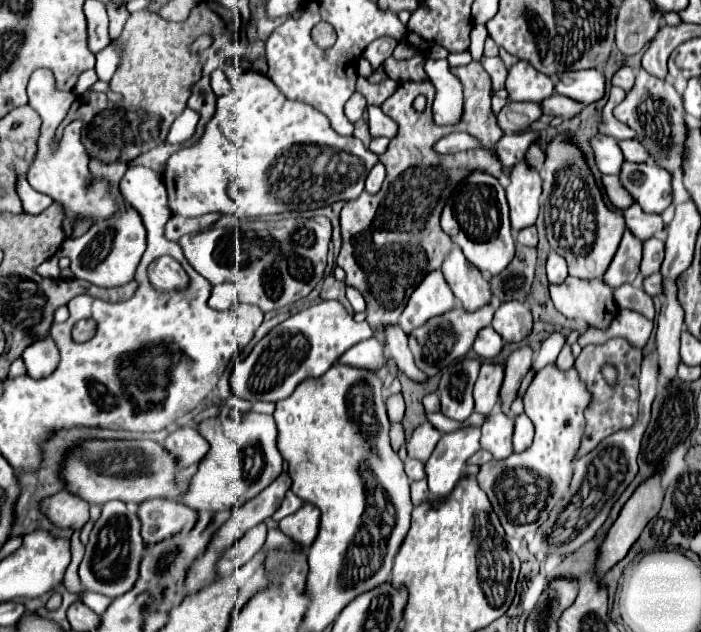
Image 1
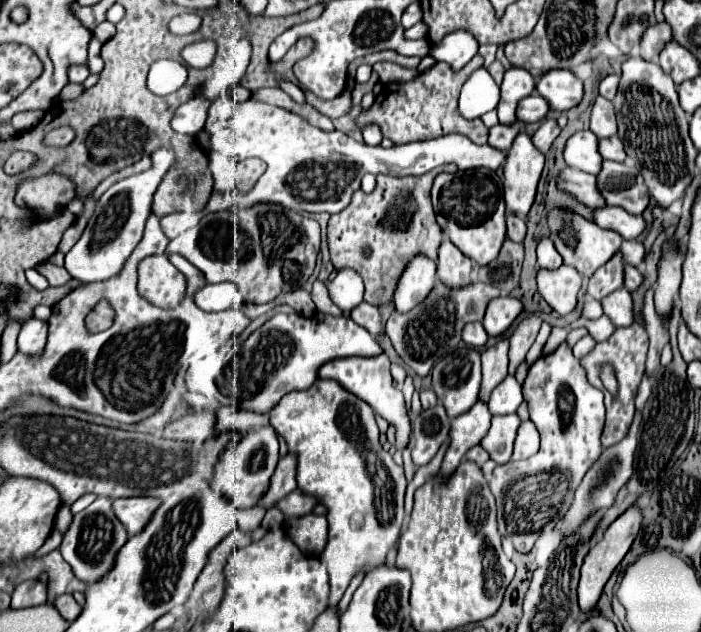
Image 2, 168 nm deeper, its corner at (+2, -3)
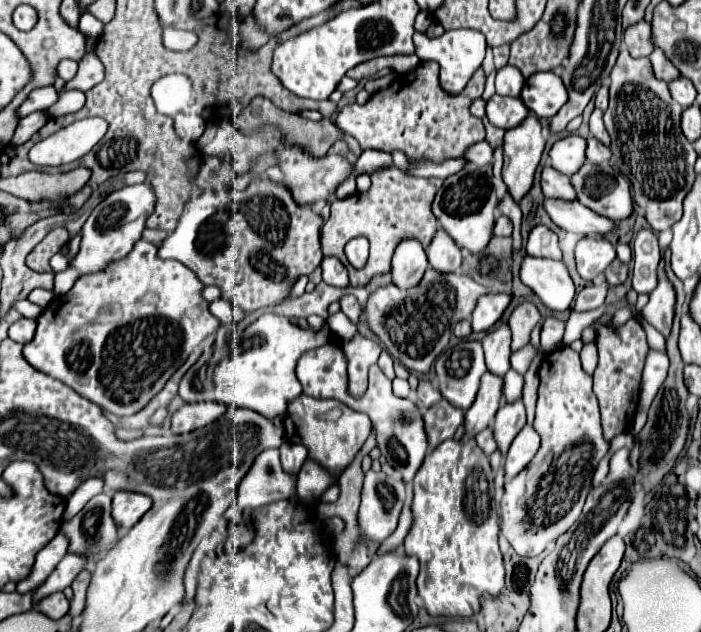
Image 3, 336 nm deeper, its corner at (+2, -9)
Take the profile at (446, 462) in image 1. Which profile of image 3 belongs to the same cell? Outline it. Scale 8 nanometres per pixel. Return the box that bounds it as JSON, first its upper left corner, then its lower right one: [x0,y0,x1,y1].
[464,373,502,439]

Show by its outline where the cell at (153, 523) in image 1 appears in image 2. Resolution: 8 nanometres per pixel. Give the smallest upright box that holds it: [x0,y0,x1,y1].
[112,497,160,535]

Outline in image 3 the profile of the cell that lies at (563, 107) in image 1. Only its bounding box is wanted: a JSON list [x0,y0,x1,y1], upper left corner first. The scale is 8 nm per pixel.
[486,95,530,129]

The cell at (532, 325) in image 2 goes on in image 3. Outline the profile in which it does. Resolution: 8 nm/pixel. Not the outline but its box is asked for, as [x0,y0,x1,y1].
[508,301,540,351]

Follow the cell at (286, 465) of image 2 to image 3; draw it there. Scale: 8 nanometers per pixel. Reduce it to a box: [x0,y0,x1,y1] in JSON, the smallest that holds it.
[280,443,306,475]

